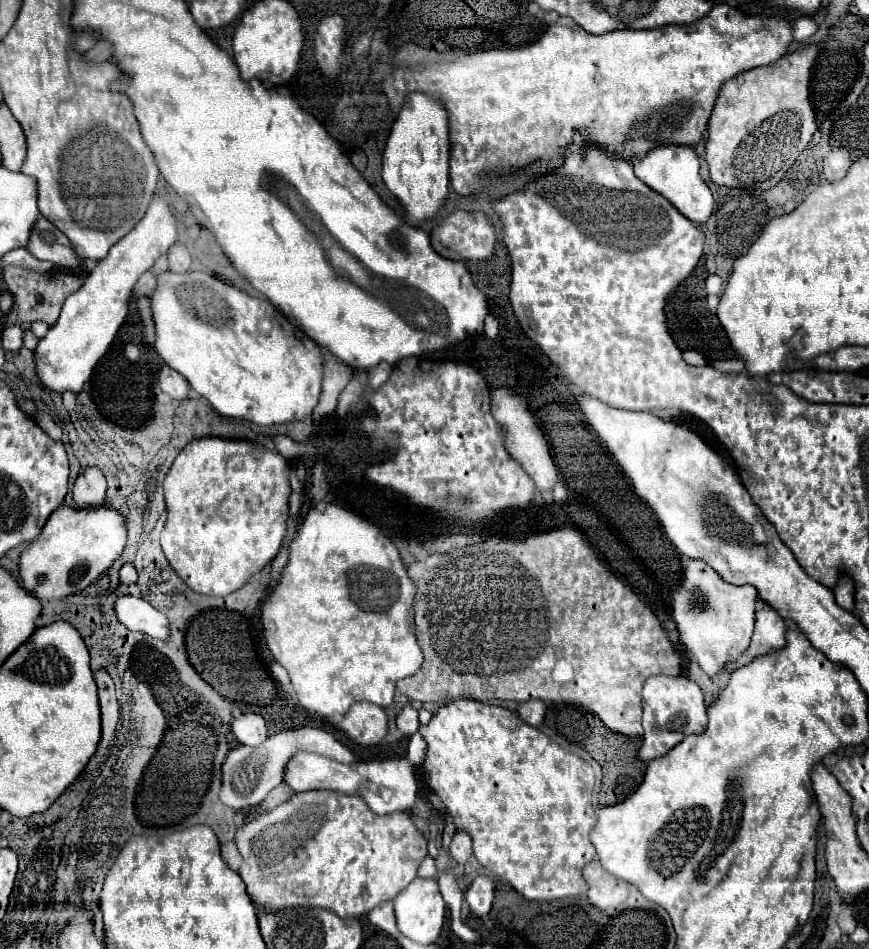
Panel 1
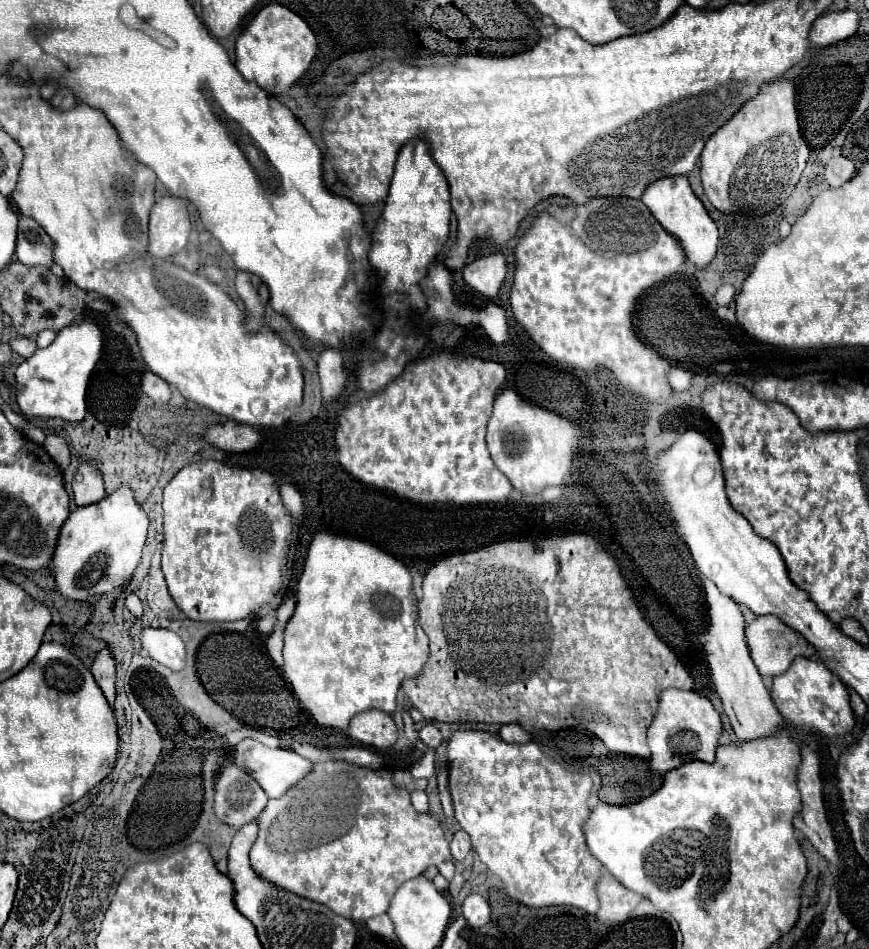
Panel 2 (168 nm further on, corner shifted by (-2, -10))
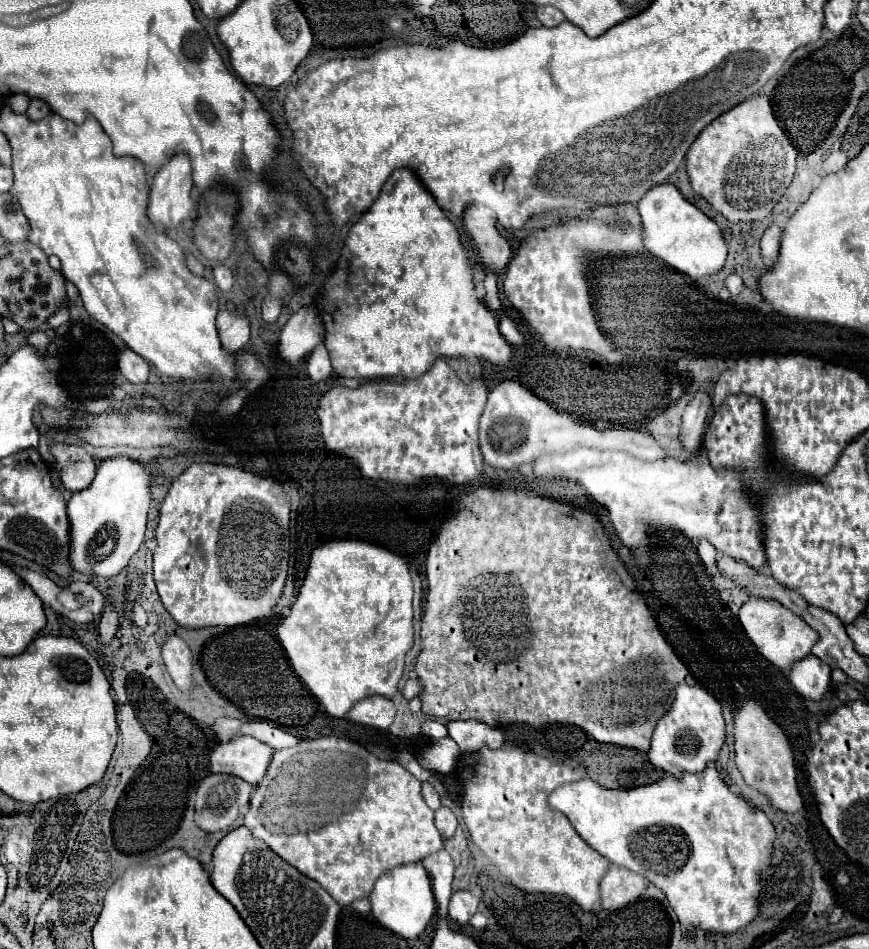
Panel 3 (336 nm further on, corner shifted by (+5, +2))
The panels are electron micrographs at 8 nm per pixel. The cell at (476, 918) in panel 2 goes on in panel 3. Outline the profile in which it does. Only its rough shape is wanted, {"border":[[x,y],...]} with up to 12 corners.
{"border":[[454,891],[448,915],[466,925],[480,899],[470,891]]}

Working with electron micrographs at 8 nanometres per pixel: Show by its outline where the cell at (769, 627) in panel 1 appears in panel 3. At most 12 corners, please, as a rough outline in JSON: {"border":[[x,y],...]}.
{"border":[[750,597],[740,623],[782,671],[818,633],[782,603]]}

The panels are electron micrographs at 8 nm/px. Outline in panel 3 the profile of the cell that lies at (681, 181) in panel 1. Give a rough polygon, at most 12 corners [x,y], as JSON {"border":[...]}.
{"border":[[674,185],[638,203],[644,247],[692,279],[718,273],[720,227]]}

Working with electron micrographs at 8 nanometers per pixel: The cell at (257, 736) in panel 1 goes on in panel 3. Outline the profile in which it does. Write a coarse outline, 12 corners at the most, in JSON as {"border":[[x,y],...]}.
{"border":[[254,737],[222,741],[210,771],[258,785],[274,749]]}

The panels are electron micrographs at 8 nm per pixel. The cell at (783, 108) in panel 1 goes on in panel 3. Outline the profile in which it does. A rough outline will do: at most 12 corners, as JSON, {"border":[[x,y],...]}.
{"border":[[768,97],[712,121],[686,155],[728,221],[762,221],[796,149]]}

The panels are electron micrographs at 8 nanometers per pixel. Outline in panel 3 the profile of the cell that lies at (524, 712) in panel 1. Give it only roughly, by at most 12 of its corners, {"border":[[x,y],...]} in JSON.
{"border":[[450,721],[448,735],[462,755],[504,743],[500,729]]}

